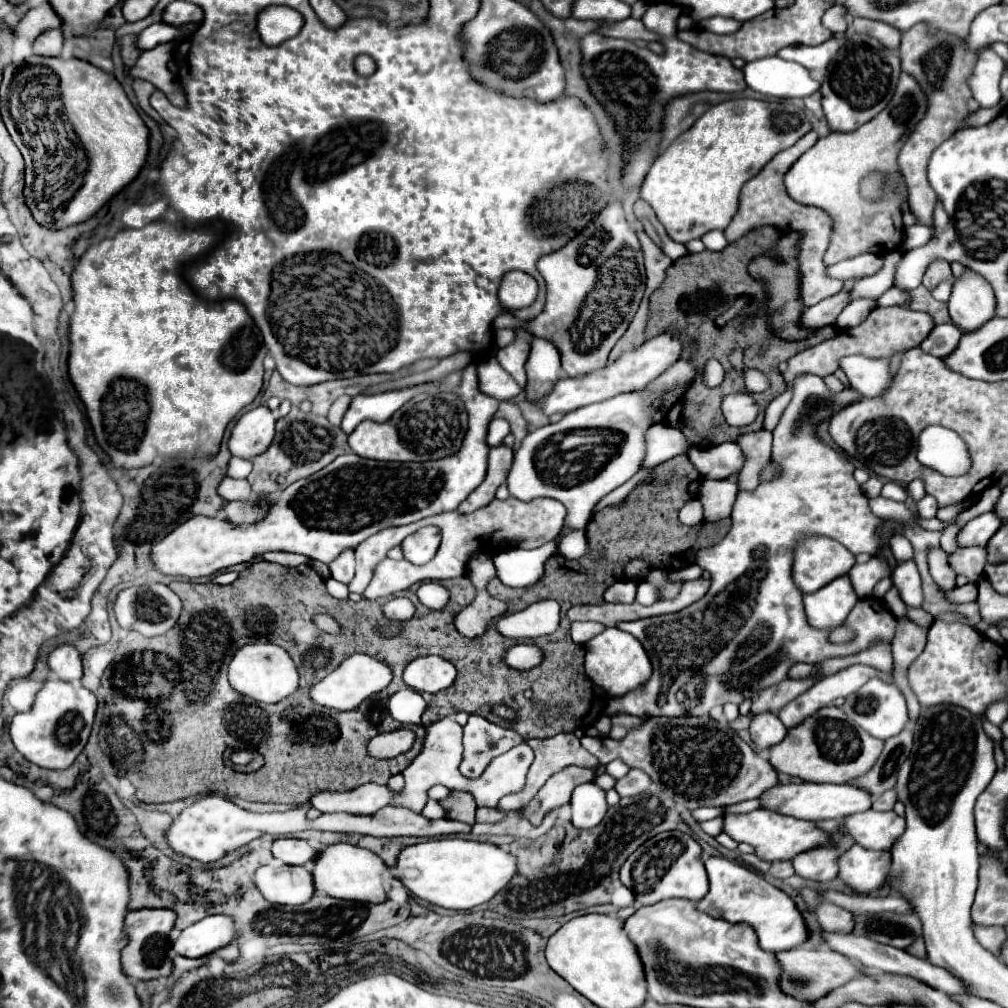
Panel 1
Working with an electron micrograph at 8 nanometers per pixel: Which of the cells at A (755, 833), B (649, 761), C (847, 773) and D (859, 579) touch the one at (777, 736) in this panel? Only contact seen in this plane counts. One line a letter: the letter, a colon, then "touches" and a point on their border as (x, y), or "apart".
A: apart
B: touches (757, 749)
C: touches (777, 742)
D: apart

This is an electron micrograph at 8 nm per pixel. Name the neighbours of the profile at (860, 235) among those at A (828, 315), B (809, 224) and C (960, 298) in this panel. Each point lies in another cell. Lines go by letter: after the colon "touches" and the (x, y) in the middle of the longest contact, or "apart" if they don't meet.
A: apart
B: touches (809, 205)
C: apart

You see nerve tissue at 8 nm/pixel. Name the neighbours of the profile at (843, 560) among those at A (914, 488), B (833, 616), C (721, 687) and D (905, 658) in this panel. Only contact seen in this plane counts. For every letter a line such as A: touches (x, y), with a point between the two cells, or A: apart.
A: apart
B: touches (826, 584)
C: touches (816, 534)
D: apart

